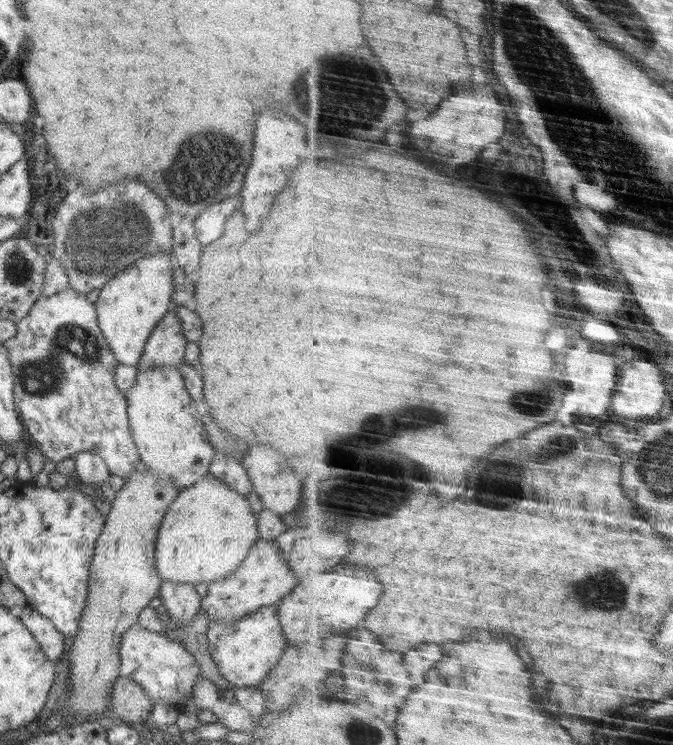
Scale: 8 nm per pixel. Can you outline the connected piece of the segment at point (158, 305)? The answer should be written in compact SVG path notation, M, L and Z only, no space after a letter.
M172 252L152 253L136 259L101 288L98 300L95 302L98 327L102 329L106 343L110 345L119 364L138 366L148 337L174 305L172 272L175 267L176 262Z

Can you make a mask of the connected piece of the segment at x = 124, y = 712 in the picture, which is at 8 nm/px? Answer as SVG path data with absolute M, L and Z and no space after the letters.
M126 676L116 677L109 691L109 706L116 720L138 726L152 712L153 704L142 686Z

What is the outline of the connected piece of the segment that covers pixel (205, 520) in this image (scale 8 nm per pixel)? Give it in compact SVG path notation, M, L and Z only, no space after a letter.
M210 473L182 489L164 514L154 546L156 547L156 568L163 582L193 586L199 583L209 585L232 575L246 559L250 547L259 539L257 515L258 513L252 511L246 495L230 489L228 483Z

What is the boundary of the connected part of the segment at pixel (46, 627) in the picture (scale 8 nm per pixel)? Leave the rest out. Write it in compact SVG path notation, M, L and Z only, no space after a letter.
M26 606L21 613L19 620L24 627L38 641L46 656L57 664L66 652L64 636L54 627L54 624L33 608Z

